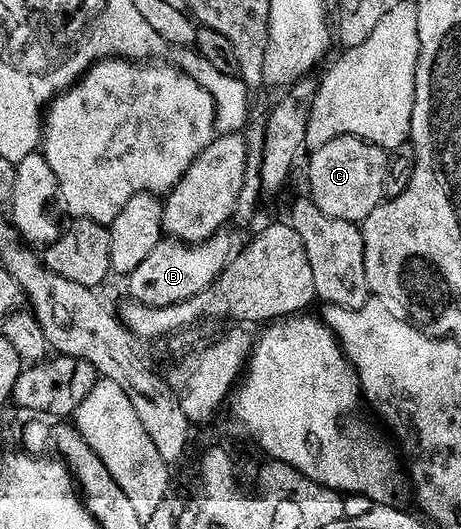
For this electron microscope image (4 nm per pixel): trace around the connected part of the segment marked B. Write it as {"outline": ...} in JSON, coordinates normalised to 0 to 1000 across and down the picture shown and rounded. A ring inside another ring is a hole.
{"outline":[[[360,456],[334,471],[321,490],[278,522],[280,563],[323,580],[382,577],[451,548],[482,522],[484,510],[479,495],[447,497],[447,482],[438,471],[423,471],[414,461],[393,456]]]}

